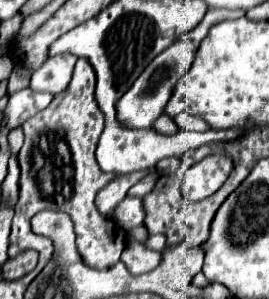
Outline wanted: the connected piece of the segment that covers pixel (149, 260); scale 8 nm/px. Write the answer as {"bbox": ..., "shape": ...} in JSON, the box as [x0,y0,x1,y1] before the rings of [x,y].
{"bbox":[122,242,162,274],"shape":[[[134,242],[122,252],[122,260],[132,260],[132,274],[144,274],[144,272],[154,270],[160,264],[162,254],[148,250],[140,242]]]}

